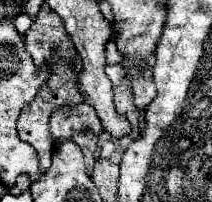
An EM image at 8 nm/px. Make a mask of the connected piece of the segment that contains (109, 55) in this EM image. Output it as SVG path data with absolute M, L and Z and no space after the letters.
M112 39L106 44L106 61L110 65L124 62L124 55L116 49L116 44Z

